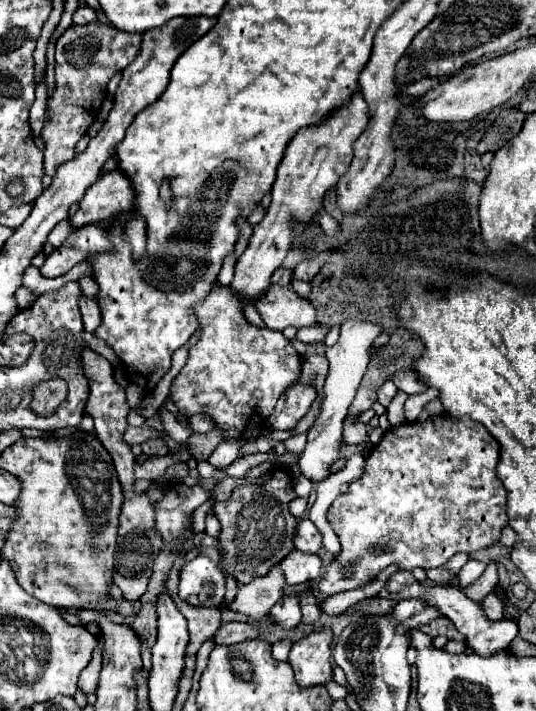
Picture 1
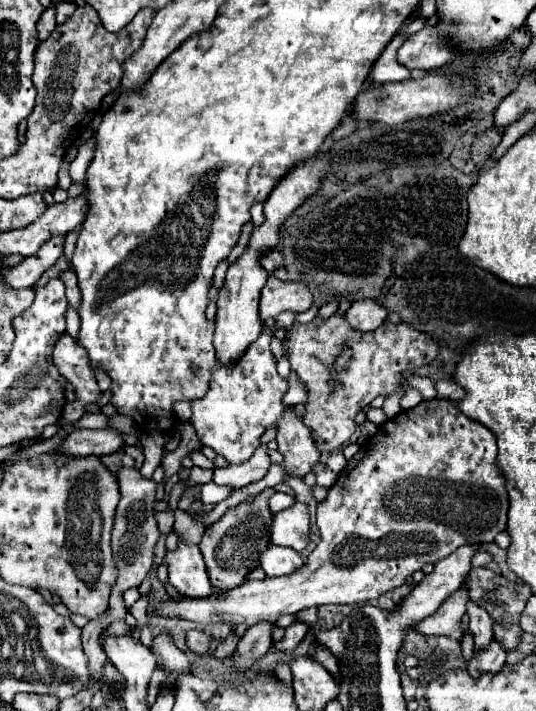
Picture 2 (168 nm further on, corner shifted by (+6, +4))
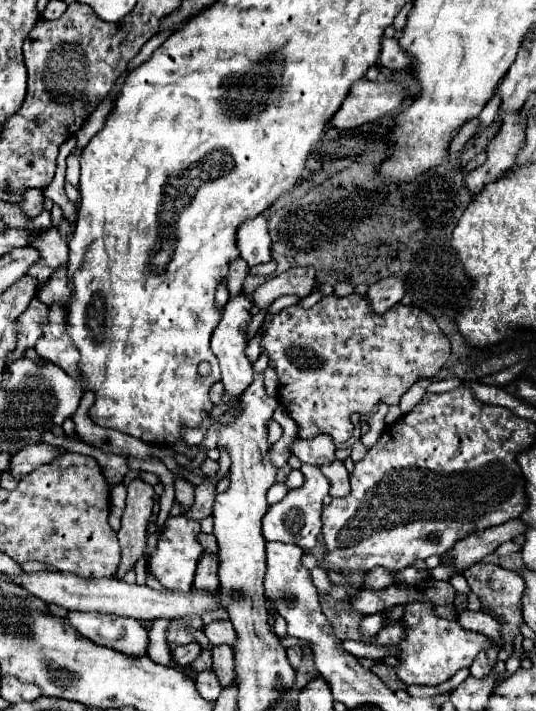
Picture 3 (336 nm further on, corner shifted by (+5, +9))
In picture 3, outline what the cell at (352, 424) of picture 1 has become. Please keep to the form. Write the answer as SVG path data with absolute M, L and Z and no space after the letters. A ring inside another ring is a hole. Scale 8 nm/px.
M327 295L323 297L319 303L315 303L311 309L303 309L301 305L291 305L291 307L285 307L281 309L277 315L273 315L271 321L265 321L261 325L261 351L267 353L269 357L269 365L277 371L279 375L279 403L281 407L287 411L287 415L291 415L291 419L299 425L299 437L301 439L313 439L317 437L319 433L327 433L333 437L335 445L341 445L345 441L351 439L353 435L353 423L351 423L351 415L353 413L361 413L361 415L367 415L373 411L375 405L379 403L387 403L387 405L399 405L399 399L401 395L413 385L417 383L419 379L431 379L435 377L441 367L447 363L449 359L449 353L451 353L451 345L449 345L449 339L443 335L443 331L439 329L439 325L435 323L435 319L417 309L417 307L409 307L409 305L393 305L389 311L385 311L383 315L375 315L371 313L371 305L369 305L369 297L367 295L347 295L347 297L337 297L337 295Z

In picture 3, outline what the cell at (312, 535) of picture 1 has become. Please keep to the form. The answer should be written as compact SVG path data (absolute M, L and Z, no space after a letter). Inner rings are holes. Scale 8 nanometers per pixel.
M303 465L301 473L305 477L305 483L299 489L291 489L279 503L271 505L269 511L263 517L263 535L267 541L283 541L283 543L293 543L299 545L303 551L311 551L319 541L319 533L321 533L321 509L323 509L323 497L329 493L329 481L327 477L321 473L319 467L313 465Z

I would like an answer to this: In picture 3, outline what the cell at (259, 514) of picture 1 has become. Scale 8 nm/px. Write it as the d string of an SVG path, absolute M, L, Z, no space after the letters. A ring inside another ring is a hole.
M203 555L201 557L201 561L197 563L193 587L195 589L205 589L205 591L215 591L219 587L219 581L217 581L217 557L215 555Z

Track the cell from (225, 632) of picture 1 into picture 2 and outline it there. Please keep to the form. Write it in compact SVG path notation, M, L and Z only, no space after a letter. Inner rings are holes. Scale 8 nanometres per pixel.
M192 630L192 632L188 632L186 636L188 636L188 648L190 648L192 652L196 652L196 654L206 654L206 652L208 652L210 642L212 642L212 636L210 636L210 634L200 632L200 630ZM190 636L194 636L196 640L192 642ZM190 642L192 642L192 644L190 644Z

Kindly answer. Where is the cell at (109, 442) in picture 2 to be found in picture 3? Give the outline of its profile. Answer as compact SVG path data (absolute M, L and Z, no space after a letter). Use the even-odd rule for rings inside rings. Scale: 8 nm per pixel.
M47 443L27 445L25 449L17 451L11 457L11 465L7 471L11 477L15 477L19 481L25 473L31 473L39 465L43 465L45 461L51 461L55 455L59 455L59 453L57 453L57 447L53 447L53 445L47 445Z

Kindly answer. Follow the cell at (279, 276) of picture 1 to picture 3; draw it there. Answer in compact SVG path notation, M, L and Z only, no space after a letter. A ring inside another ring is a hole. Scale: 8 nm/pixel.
M259 215L257 219L249 219L239 227L237 245L241 257L249 267L267 263L271 259L271 237L267 233L267 219Z

